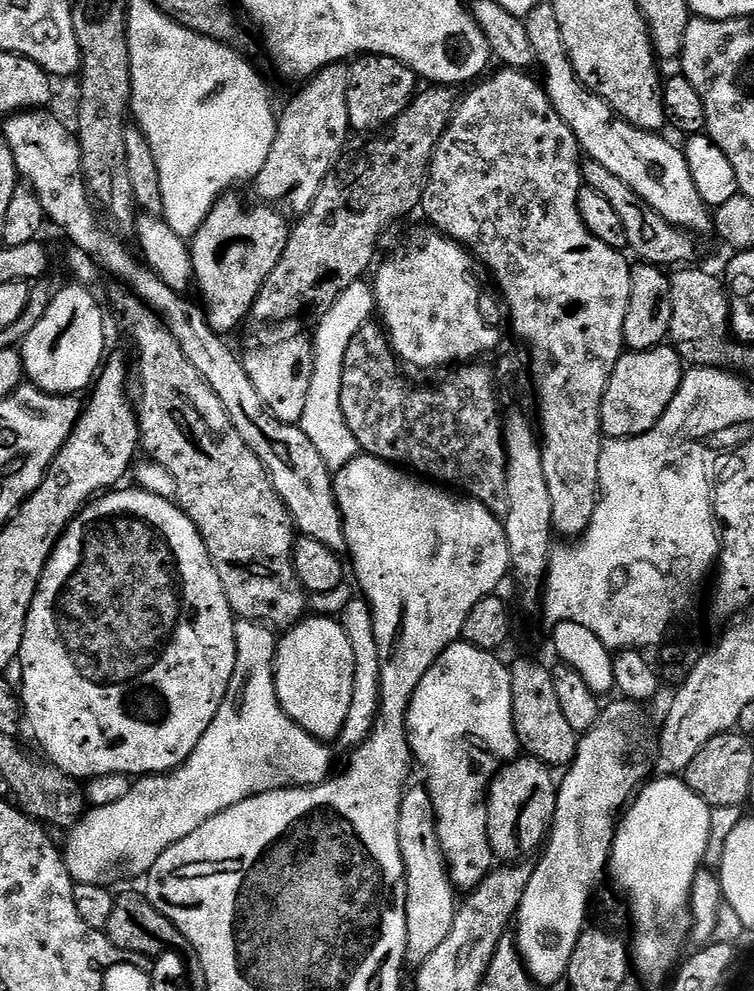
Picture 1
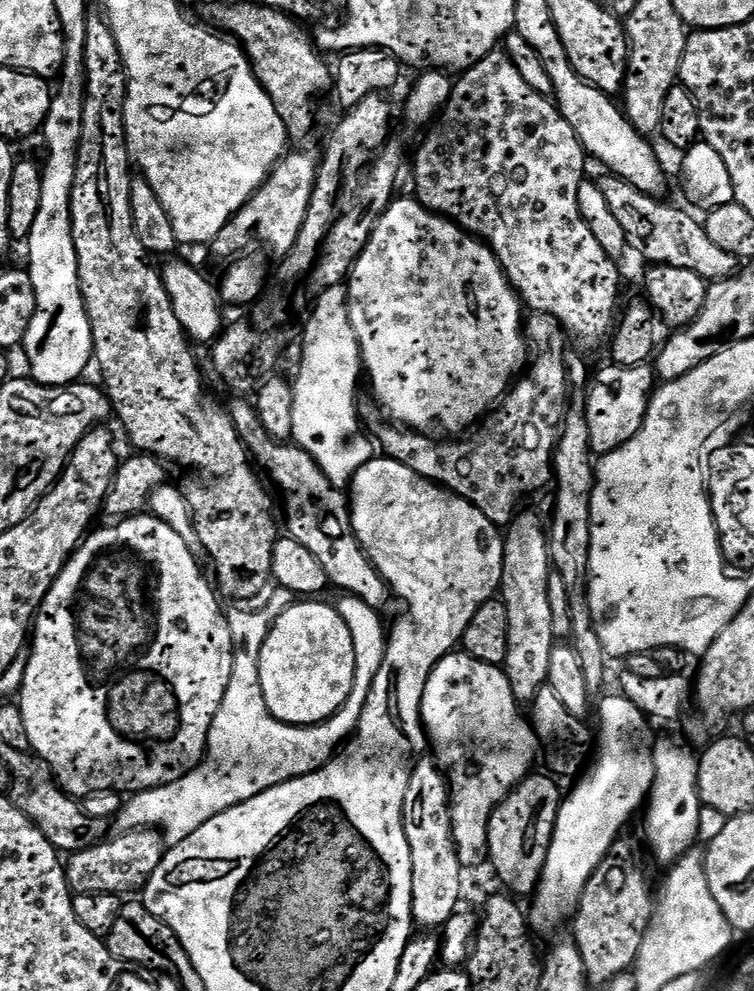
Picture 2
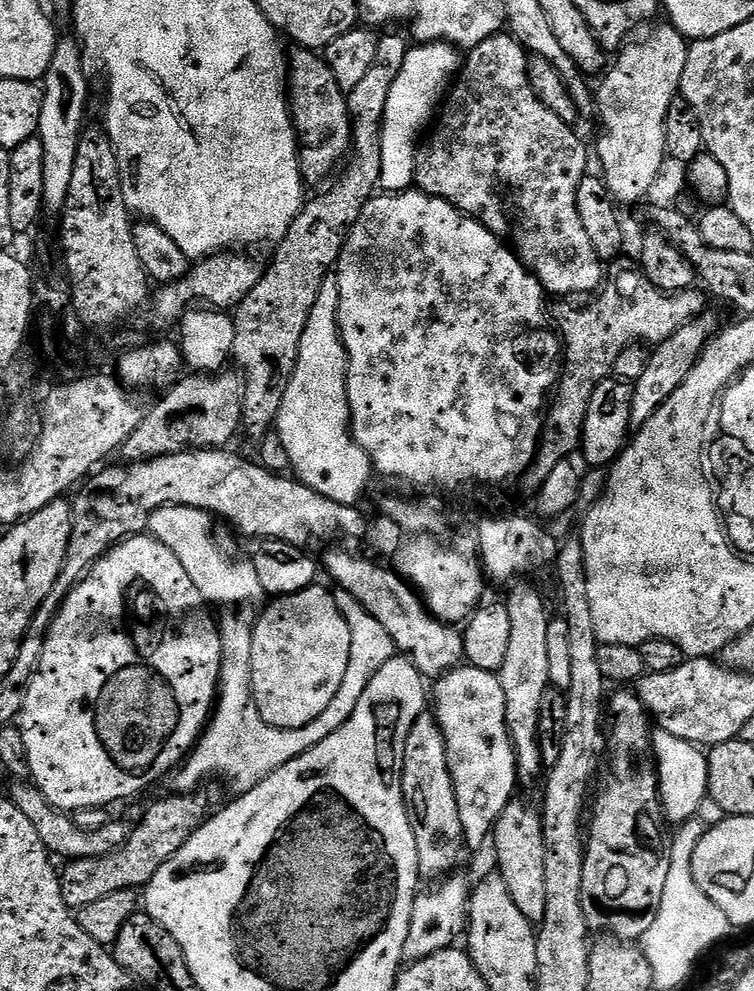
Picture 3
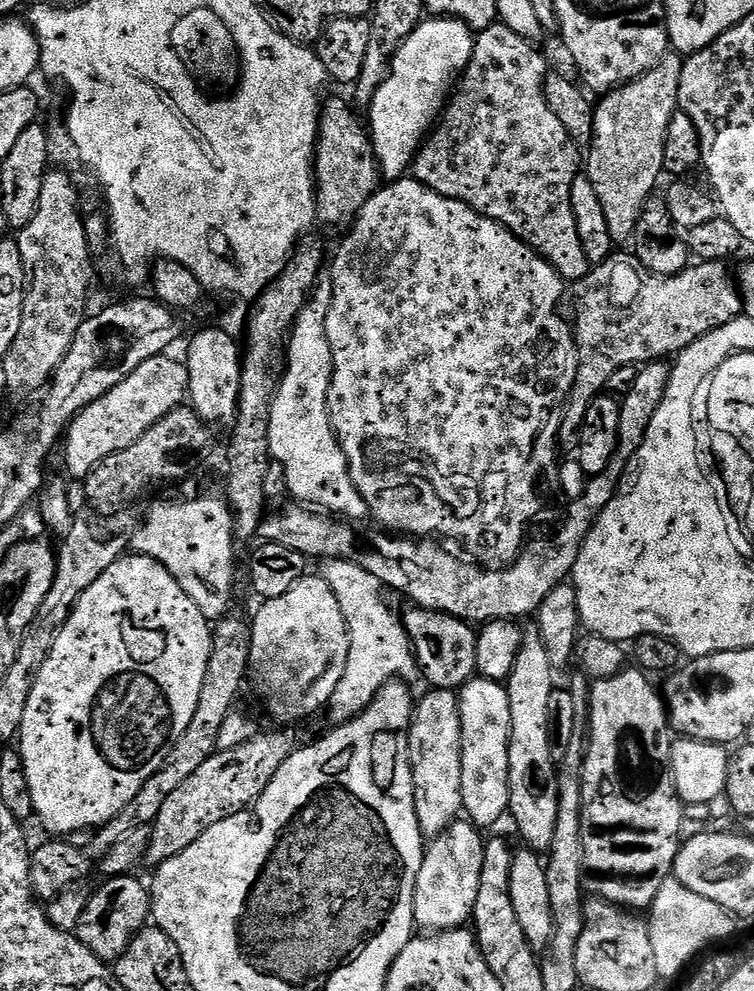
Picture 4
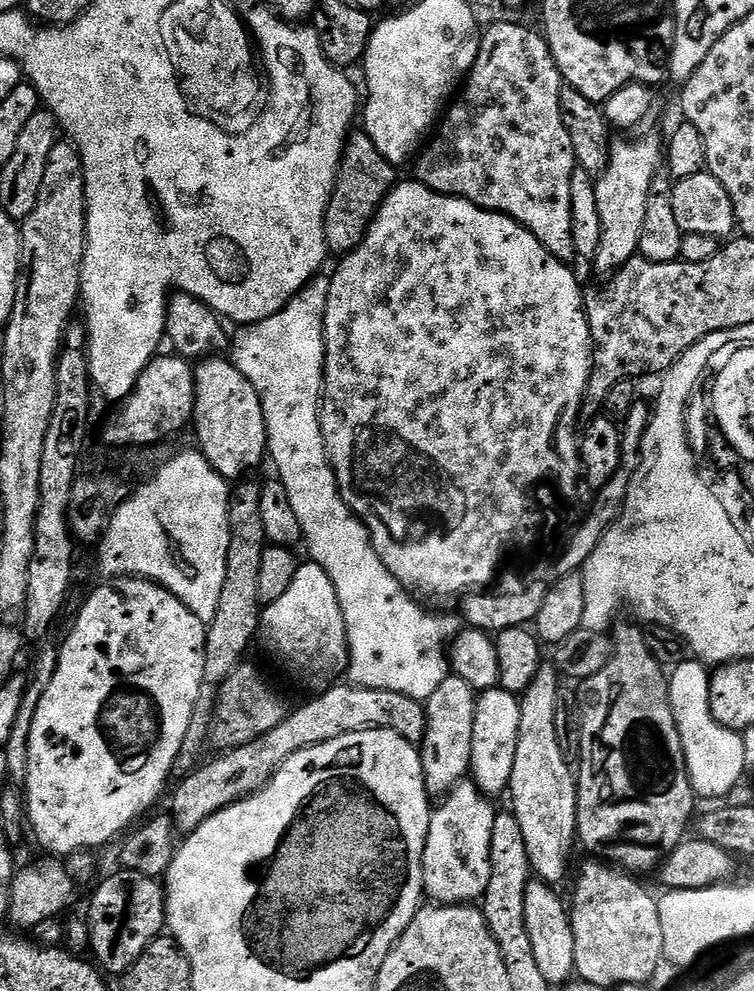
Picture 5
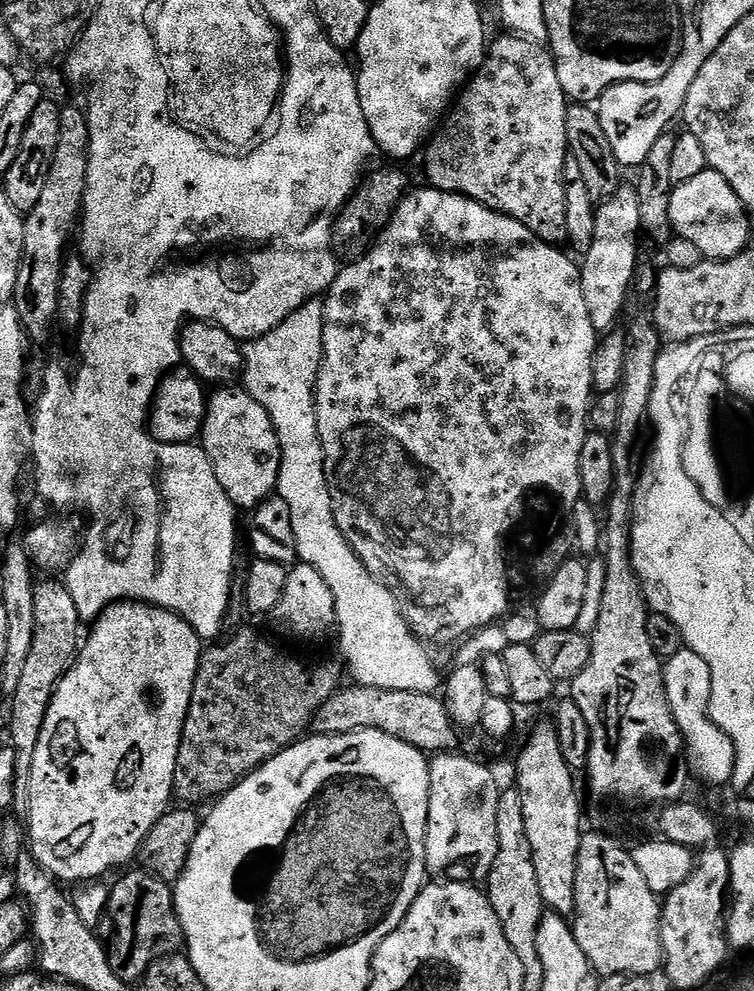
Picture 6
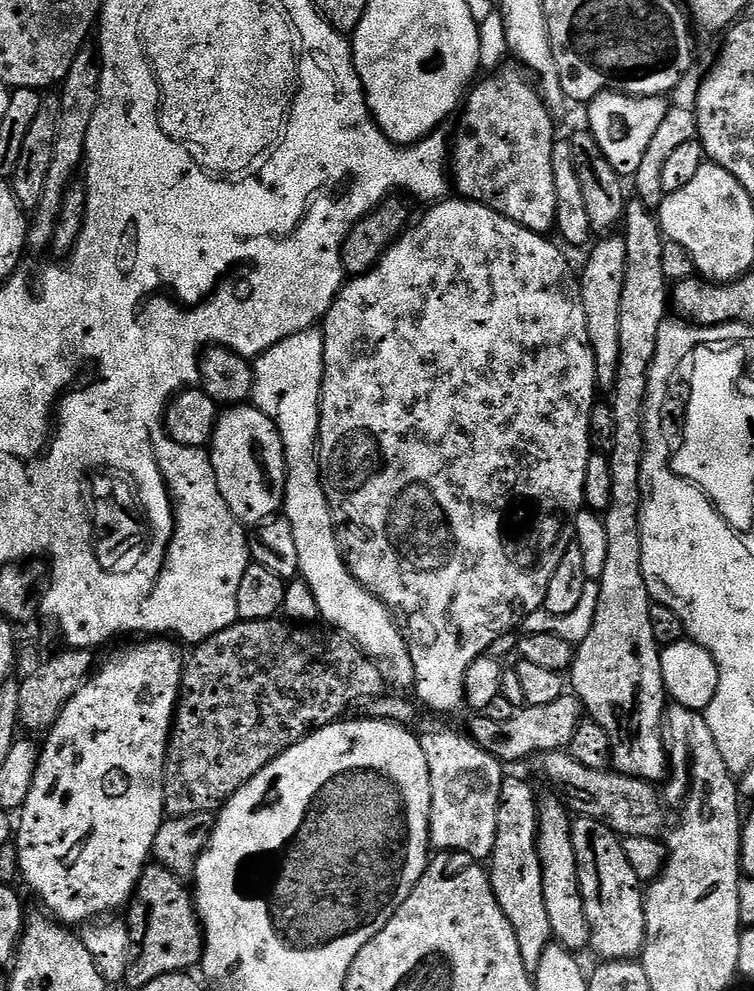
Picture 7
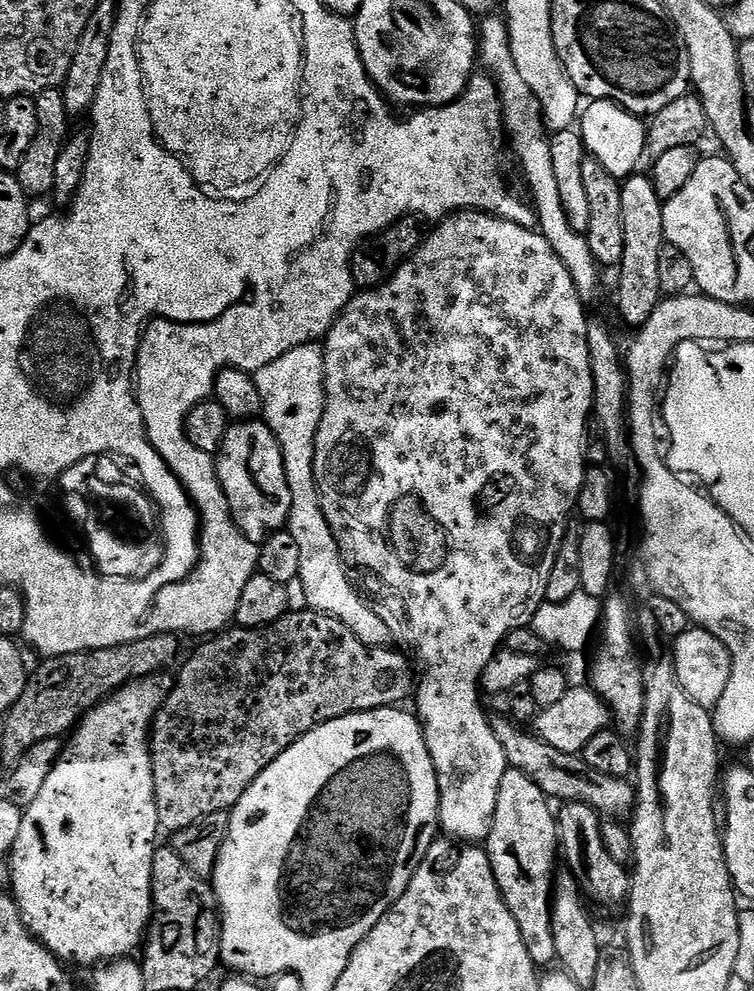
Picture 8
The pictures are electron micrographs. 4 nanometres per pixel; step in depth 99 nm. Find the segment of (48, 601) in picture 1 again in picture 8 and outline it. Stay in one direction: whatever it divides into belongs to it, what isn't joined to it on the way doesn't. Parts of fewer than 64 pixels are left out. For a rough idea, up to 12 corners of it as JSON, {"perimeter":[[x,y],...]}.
{"perimeter":[[133,680],[24,809],[11,895],[61,961],[133,955],[162,829]]}

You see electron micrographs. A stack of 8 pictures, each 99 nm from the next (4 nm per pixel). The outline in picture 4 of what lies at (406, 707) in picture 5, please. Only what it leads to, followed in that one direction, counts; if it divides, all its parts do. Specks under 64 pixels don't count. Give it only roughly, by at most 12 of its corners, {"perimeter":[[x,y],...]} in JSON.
{"perimeter":[[292,730],[216,750],[151,823],[147,863],[252,807],[296,753]]}

